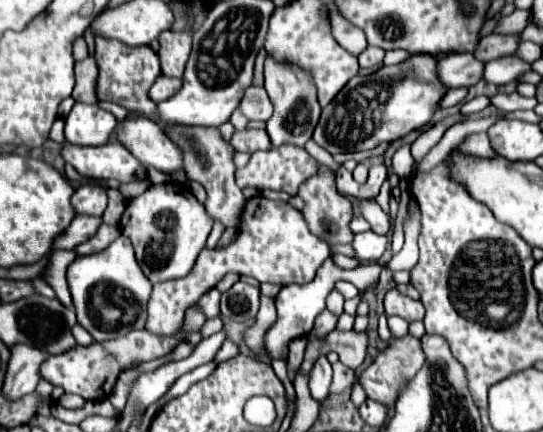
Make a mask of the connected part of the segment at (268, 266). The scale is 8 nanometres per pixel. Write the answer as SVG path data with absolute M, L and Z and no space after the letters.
M253 197L247 201L245 205L245 213L241 217L241 229L239 229L239 237L235 239L235 243L231 243L229 247L225 249L203 249L197 257L197 263L195 267L191 269L191 273L183 279L177 279L177 281L165 281L165 285L153 285L153 293L151 293L151 299L149 299L149 305L147 305L147 323L145 323L145 329L153 335L159 335L159 337L169 337L169 335L177 335L181 325L183 325L183 317L185 317L185 311L189 305L193 305L203 293L207 293L209 289L213 289L225 273L233 271L233 273L239 273L239 275L251 275L255 277L259 283L273 283L273 285L291 285L291 283L309 283L313 281L315 277L315 271L319 269L319 265L329 257L329 245L319 239L317 235L313 235L309 231L309 225L303 217L301 211L293 209L289 203L283 203L283 201L269 201L265 197Z

